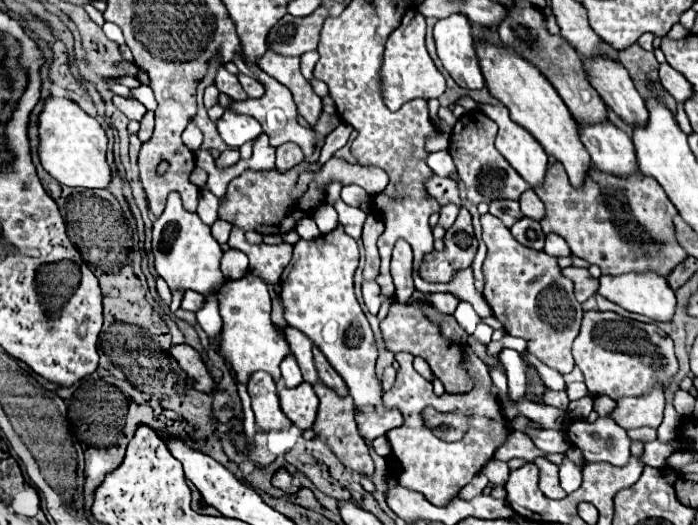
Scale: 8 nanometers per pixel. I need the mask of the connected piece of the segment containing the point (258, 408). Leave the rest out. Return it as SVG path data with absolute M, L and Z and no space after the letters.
M255 371L249 377L247 391L251 397L251 407L255 413L255 423L263 431L271 429L285 429L291 427L291 421L279 407L279 397L277 397L277 387L275 381L269 373L265 371Z

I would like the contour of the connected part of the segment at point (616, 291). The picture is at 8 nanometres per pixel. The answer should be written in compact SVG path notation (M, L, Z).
M647 271L647 273L627 273L627 275L617 275L617 277L609 277L609 275L601 275L599 277L599 295L603 295L605 299L617 303L619 307L623 307L625 311L631 313L639 313L645 315L653 321L671 321L673 311L675 311L675 293L671 287L667 287L665 277Z

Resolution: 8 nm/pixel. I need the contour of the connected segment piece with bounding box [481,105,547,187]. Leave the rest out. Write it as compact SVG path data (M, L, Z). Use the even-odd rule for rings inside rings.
M483 105L481 111L499 125L499 133L495 139L497 151L531 187L543 183L547 171L547 153L539 145L539 141L527 129L511 121L507 107Z

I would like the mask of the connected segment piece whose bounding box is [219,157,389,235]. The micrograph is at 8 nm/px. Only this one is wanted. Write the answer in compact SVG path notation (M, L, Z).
M331 157L323 167L315 165L305 165L301 163L299 167L287 171L287 173L277 173L273 171L245 171L243 175L235 177L229 183L229 189L225 197L219 203L219 219L229 221L231 225L241 227L243 231L257 231L261 235L269 233L287 233L291 231L299 219L311 217L321 201L325 199L325 189L329 181L341 181L343 185L357 183L365 191L373 196L382 192L389 183L389 176L379 167L371 165L349 165L343 159Z

